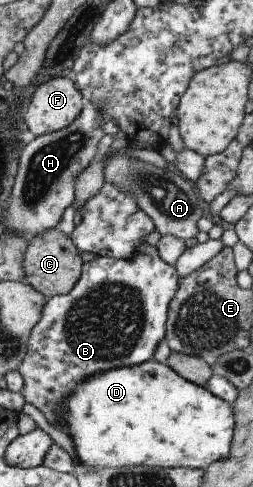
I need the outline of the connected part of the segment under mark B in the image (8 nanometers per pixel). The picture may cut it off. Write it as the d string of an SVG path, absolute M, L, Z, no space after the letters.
M146 242L126 260L98 256L91 262L85 262L82 277L74 289L68 294L48 299L42 321L30 335L30 349L20 365L24 377L20 393L25 401L41 411L52 426L66 433L70 428L60 411L66 408L66 399L78 383L87 376L111 368L134 366L153 358L161 339L166 337L170 305L180 287L178 269L161 257L157 245L148 245Z

